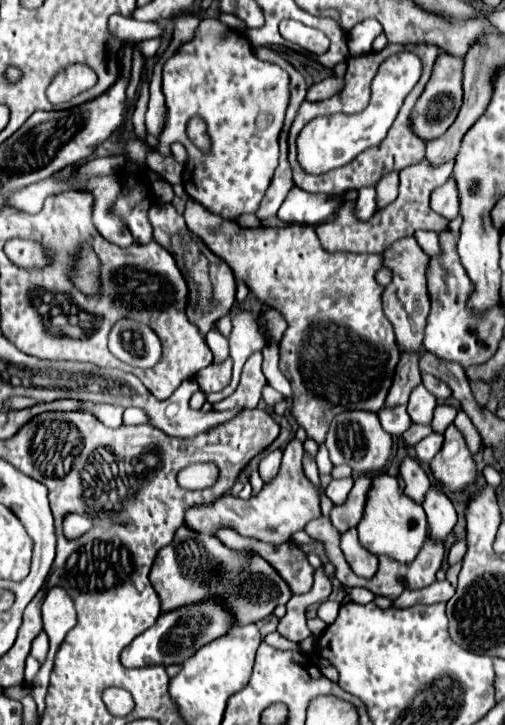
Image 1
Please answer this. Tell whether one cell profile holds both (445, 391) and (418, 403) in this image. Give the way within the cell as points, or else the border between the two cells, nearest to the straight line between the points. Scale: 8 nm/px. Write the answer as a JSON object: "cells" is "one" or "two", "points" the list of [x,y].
{"cells":"two","points":[[422,383],[439,402]]}

